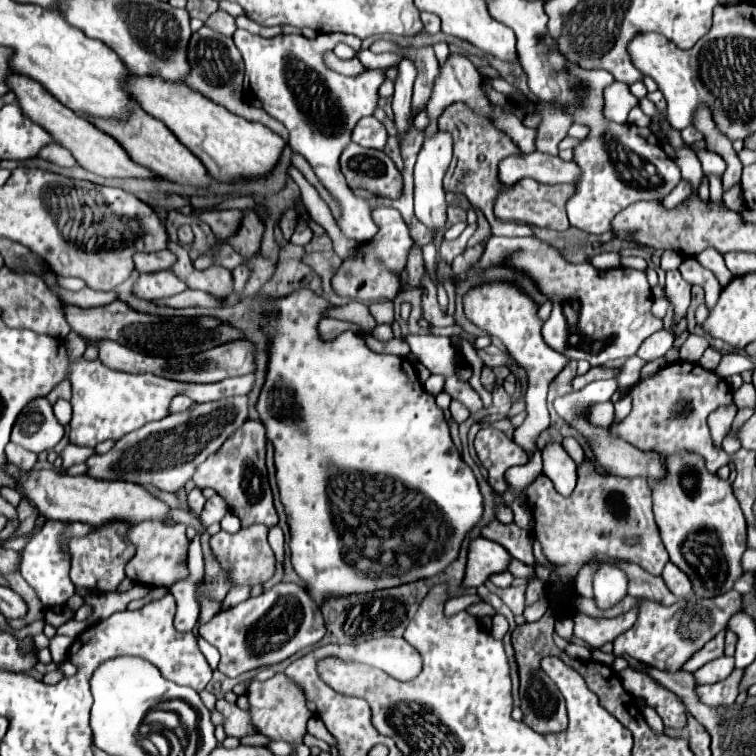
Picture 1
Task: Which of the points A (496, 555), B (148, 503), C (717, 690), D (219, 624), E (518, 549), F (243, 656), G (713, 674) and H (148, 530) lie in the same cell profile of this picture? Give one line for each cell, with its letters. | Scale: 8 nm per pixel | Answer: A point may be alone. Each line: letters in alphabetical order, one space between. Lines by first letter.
A
B
C
D F
E
G
H

